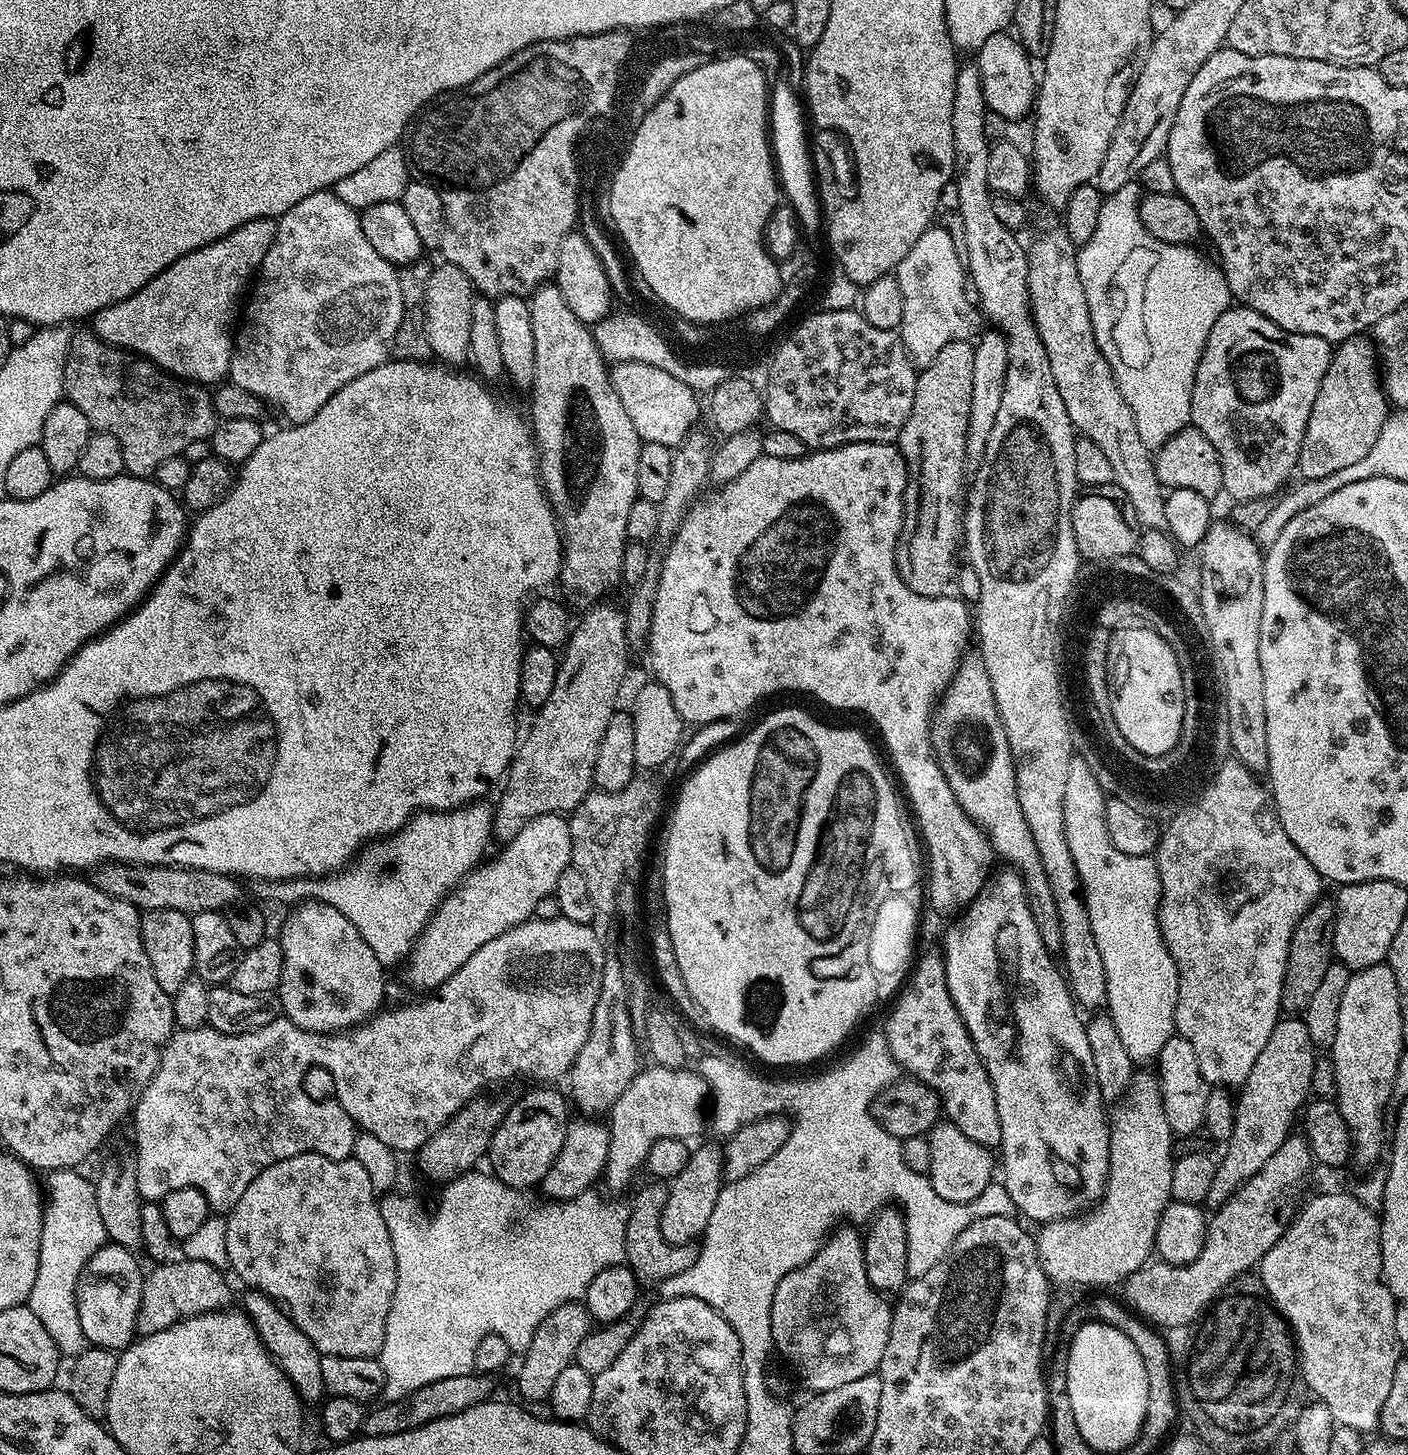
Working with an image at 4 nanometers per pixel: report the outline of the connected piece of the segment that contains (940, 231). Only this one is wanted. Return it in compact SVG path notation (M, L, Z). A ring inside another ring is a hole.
M947 227L927 228L922 238L910 246L910 254L898 262L894 275L902 289L902 322L898 331L917 369L934 362L949 342L971 341L981 331L982 313L969 292L966 260L957 237Z

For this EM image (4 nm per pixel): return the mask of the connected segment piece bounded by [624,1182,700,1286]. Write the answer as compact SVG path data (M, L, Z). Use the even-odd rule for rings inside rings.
M648 1182L636 1192L636 1197L628 1204L628 1221L624 1235L624 1255L626 1263L632 1269L641 1285L658 1286L666 1278L674 1278L674 1274L682 1274L682 1270L690 1270L700 1253L695 1243L671 1244L662 1238L660 1219L662 1206L666 1206L668 1185L664 1182Z

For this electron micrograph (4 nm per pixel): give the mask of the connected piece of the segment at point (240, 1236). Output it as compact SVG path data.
M303 1152L294 1158L286 1158L282 1162L274 1162L274 1166L266 1166L250 1186L246 1186L242 1198L238 1198L231 1212L227 1213L226 1254L229 1269L236 1271L236 1276L253 1292L266 1294L281 1305L288 1317L314 1342L314 1346L325 1356L370 1356L379 1357L382 1342L386 1334L386 1318L390 1314L390 1306L394 1298L396 1285L396 1263L394 1262L394 1246L390 1246L390 1230L386 1230L386 1222L382 1222L382 1214L378 1203L378 1194L370 1186L370 1178L362 1166L354 1159L331 1160L317 1152Z

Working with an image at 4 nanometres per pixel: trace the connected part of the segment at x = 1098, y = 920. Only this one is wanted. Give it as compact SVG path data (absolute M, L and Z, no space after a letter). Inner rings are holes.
M1081 758L1073 759L1070 766L1070 778L1066 778L1066 798L1064 799L1064 805L1066 806L1066 842L1070 842L1070 854L1074 854L1074 866L1078 866L1080 881L1084 884L1084 897L1086 898L1086 906L1090 910L1090 927L1094 929L1094 942L1098 942L1098 954L1102 954L1102 966L1106 966L1106 990L1108 991L1106 1012L1107 1015L1111 1016L1114 1022L1114 1030L1118 1030L1119 1036L1122 1037L1122 1043L1126 1045L1126 1054L1130 1054L1133 1062L1140 1062L1140 1060L1155 1061L1160 1055L1162 1046L1166 1046L1166 1042L1176 1031L1174 1010L1178 998L1178 966L1168 952L1168 947L1162 938L1162 930L1160 929L1160 875L1158 874L1156 861L1152 856L1122 854L1122 850L1118 850L1118 846L1114 846L1114 842L1110 842L1110 834L1106 830L1106 818L1104 817L1105 799L1106 792L1100 788L1098 779L1091 772L1090 766Z

